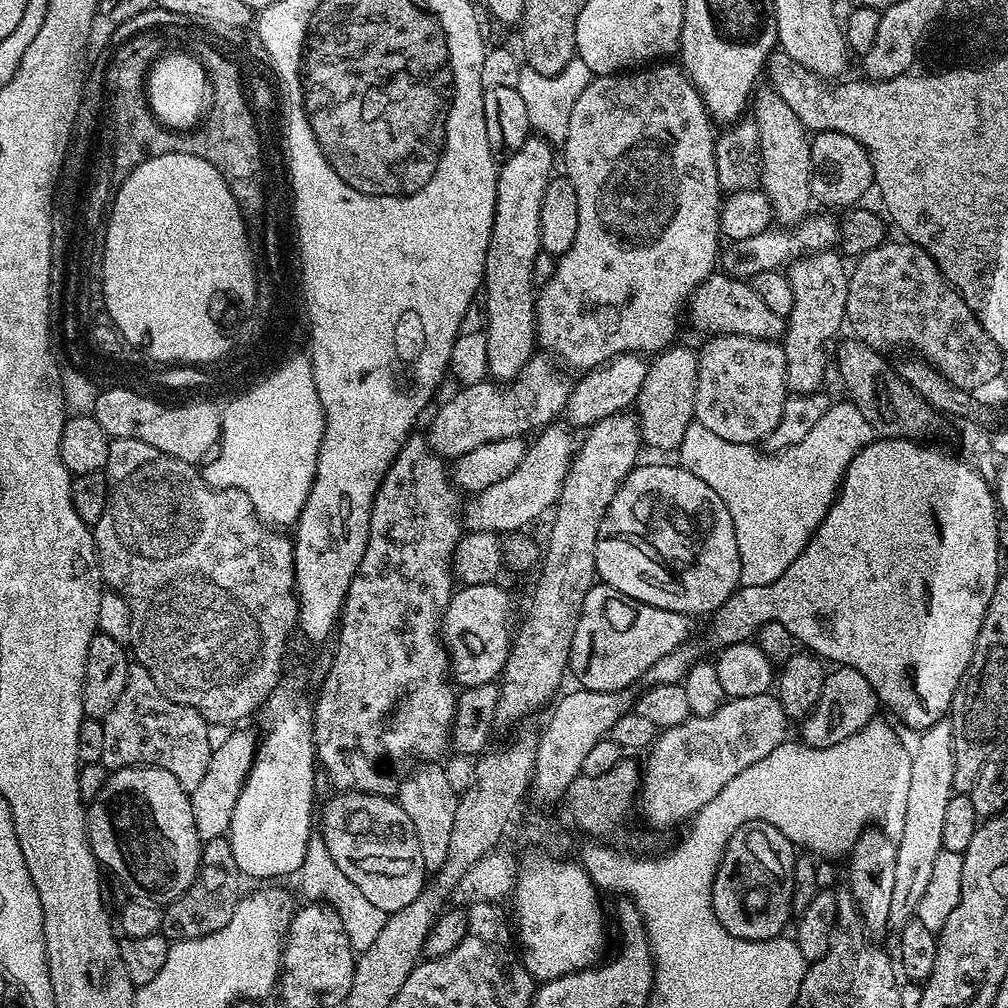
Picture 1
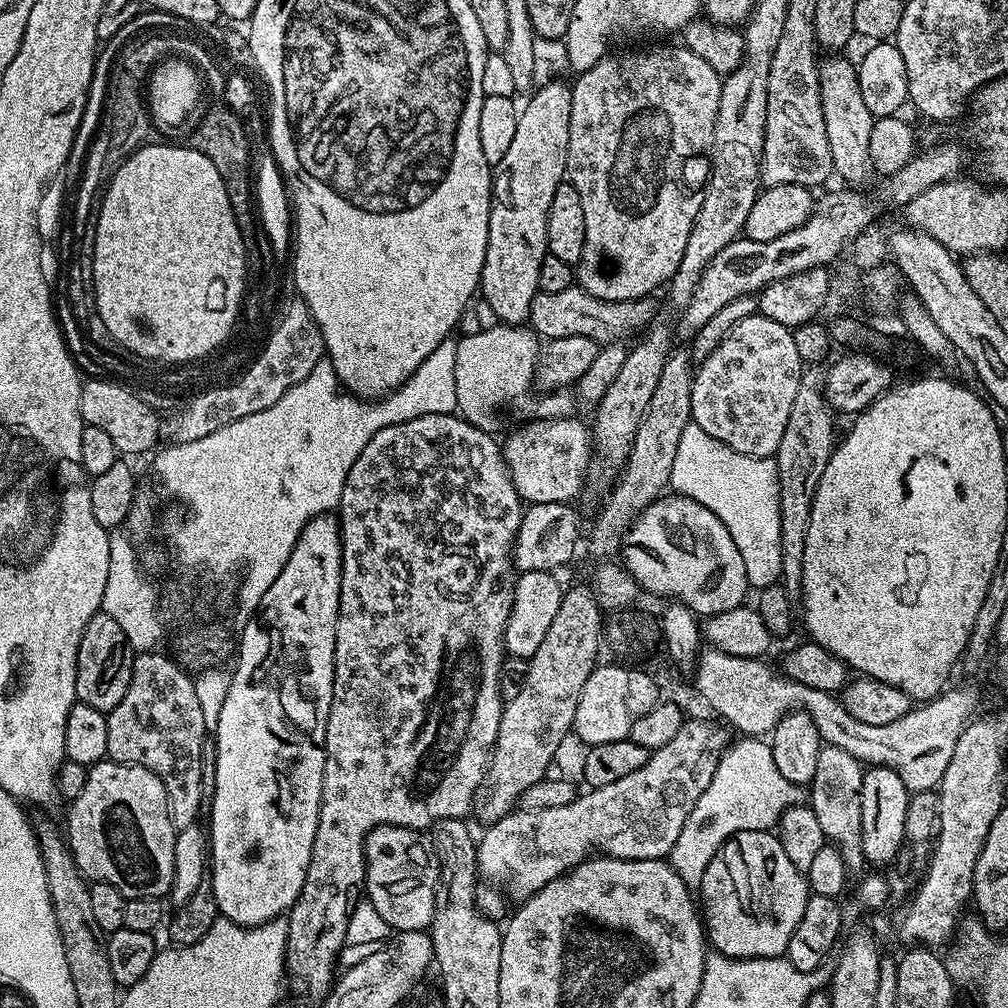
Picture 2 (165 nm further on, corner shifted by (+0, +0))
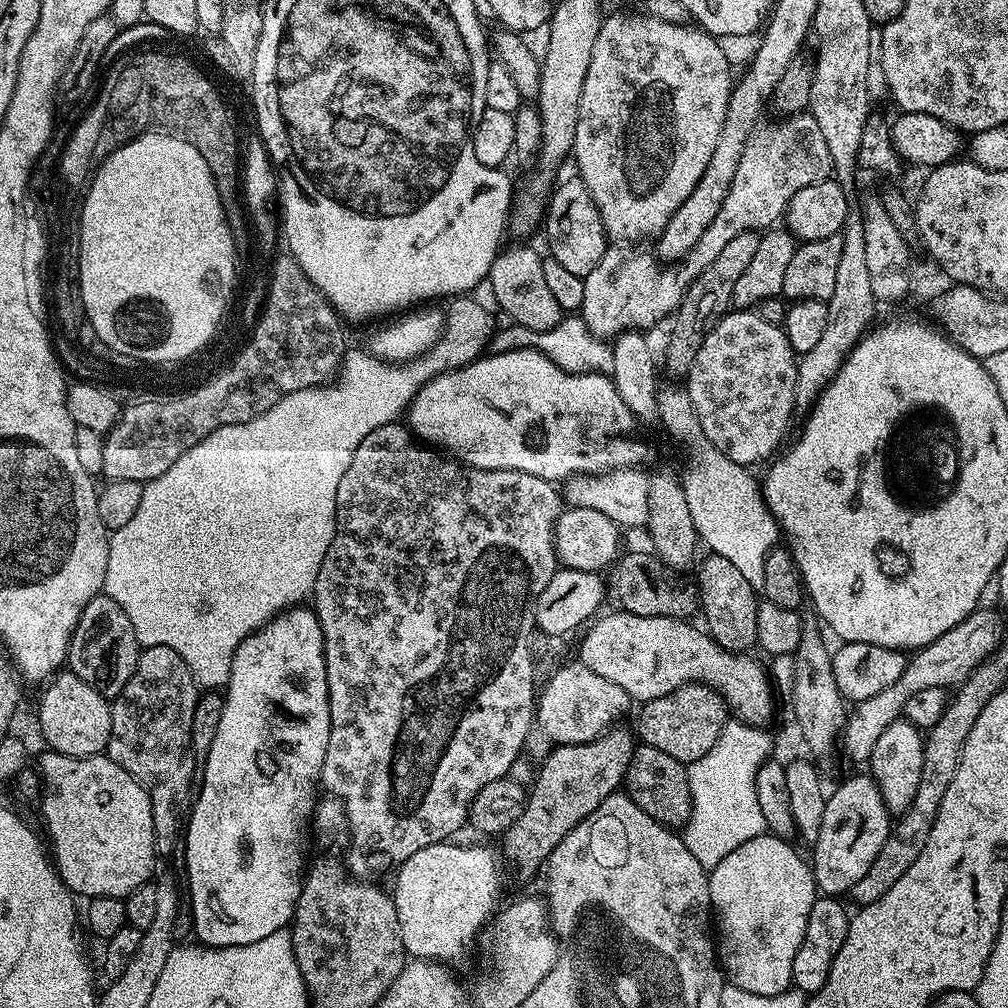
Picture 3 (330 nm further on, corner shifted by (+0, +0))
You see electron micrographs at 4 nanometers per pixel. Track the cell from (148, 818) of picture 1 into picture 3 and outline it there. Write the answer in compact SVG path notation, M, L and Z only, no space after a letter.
M44 750L44 753L41 754L38 771L42 781L42 795L38 801L38 807L40 807L41 814L44 815L44 824L48 827L48 836L52 839L50 852L54 857L54 867L60 873L60 881L67 886L69 892L77 897L84 896L83 898L94 896L118 896L123 898L130 895L134 890L138 890L138 886L149 883L153 879L152 867L158 863L156 847L154 846L154 814L150 806L148 791L131 774L122 770L122 766L118 766L118 762L114 762L106 754L99 756L67 756L61 752L51 750Z

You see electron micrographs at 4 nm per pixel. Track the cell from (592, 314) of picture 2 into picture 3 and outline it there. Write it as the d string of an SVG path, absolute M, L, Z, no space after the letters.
M505 247L492 263L487 283L492 284L492 296L496 299L495 307L509 313L514 324L545 332L560 324L562 313L558 302L546 286L546 278L540 269L541 259L541 253L536 253L532 248Z

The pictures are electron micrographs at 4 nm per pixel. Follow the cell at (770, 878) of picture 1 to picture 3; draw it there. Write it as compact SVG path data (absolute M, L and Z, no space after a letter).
M753 834L749 840L744 840L742 846L729 848L726 858L718 862L718 866L710 869L708 885L710 886L710 902L714 913L714 928L718 933L718 963L726 977L727 983L733 988L741 988L750 994L773 996L789 991L793 987L792 971L794 970L794 954L798 954L798 946L802 946L802 938L806 934L806 922L810 918L810 906L818 899L816 880L812 877L812 870L807 859L804 860L792 849L789 841L771 834Z

